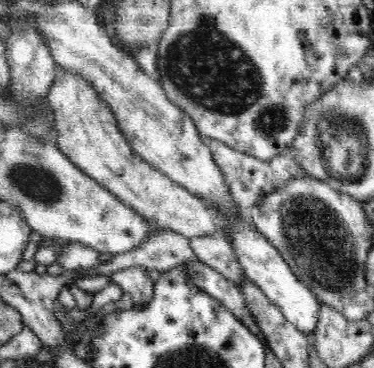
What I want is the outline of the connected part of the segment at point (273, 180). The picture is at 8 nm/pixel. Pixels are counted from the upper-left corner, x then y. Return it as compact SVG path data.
M208 138L205 140L205 144L212 153L214 162L222 170L223 178L229 184L229 190L231 190L233 199L235 199L235 204L245 212L250 212L255 202L258 202L269 192L283 186L288 179L297 179L305 176L304 171L299 169L298 162L295 162L292 157L288 157L287 153L278 155L270 160L260 160L216 139Z

